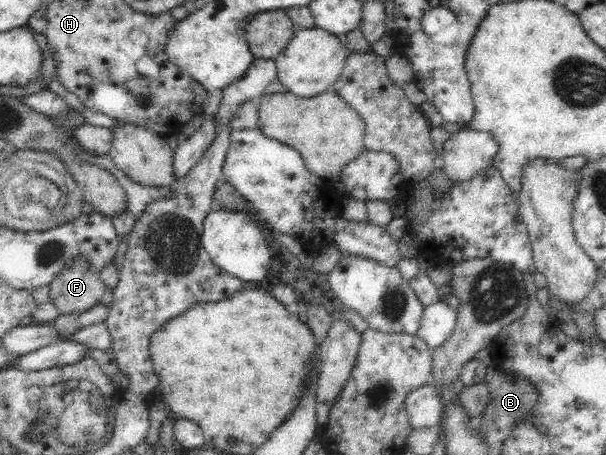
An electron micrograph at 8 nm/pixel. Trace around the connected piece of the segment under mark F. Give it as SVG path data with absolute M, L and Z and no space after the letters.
M78 255L72 264L52 278L49 300L61 314L88 310L101 300L105 286L106 283L102 282L99 273L92 271L88 259Z

